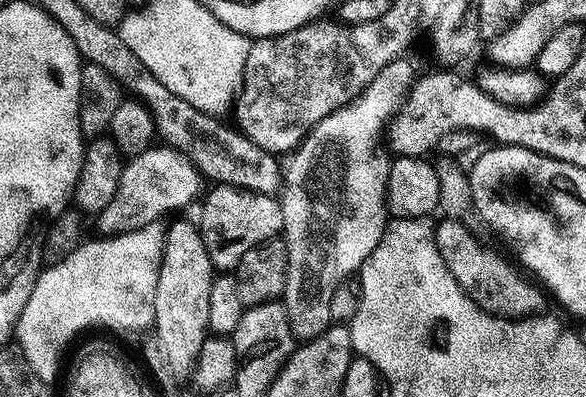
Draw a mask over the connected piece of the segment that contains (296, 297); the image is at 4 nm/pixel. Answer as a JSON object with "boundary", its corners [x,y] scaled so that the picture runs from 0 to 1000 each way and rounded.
{"boundary":[[[684,141],[659,161],[618,234],[551,297],[483,411],[481,476],[474,506],[485,557],[481,597],[491,637],[491,683],[481,758],[498,819],[498,839],[507,854],[541,851],[551,831],[568,819],[563,753],[570,748],[570,725],[613,683],[631,635],[645,625],[655,574],[666,557],[659,506],[666,398],[652,365],[652,335],[713,196],[708,171],[693,149]]]}

